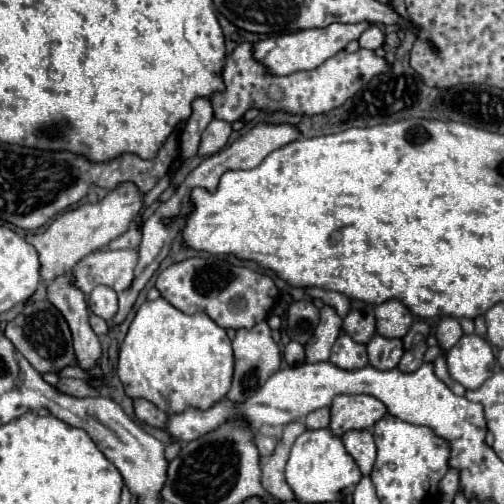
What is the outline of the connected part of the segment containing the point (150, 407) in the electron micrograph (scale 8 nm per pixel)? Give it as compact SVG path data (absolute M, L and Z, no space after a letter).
M137 398L133 400L133 406L135 406L135 416L151 426L157 426L157 428L165 428L165 422L167 422L167 414L161 412L155 404L143 400L143 398Z

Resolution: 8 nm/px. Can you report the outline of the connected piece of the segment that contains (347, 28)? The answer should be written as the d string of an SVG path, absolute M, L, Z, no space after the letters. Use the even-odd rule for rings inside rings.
M335 22L327 28L313 28L313 30L299 30L293 34L268 36L265 40L259 40L253 44L253 58L265 66L265 70L273 76L287 76L299 70L313 70L321 66L325 60L329 60L333 54L343 50L351 40L357 40L363 30L367 30L369 22L359 24L341 24Z

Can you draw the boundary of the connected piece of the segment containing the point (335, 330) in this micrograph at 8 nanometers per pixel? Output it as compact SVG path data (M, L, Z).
M325 306L321 310L321 322L315 328L313 338L305 344L305 362L325 362L329 360L331 346L335 344L339 332L341 332L341 318L331 306Z

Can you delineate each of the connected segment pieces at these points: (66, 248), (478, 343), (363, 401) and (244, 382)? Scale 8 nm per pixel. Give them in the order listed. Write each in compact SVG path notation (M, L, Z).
M123 182L95 204L83 204L75 210L61 214L43 234L29 234L25 240L35 246L41 260L41 276L49 284L53 278L69 272L81 258L107 246L111 240L127 232L133 218L143 206L143 194L133 182Z
M463 334L461 340L447 352L447 366L453 380L467 390L477 390L493 370L493 348L477 334Z
M341 394L331 404L331 426L335 436L343 436L347 430L373 428L377 420L385 416L387 408L381 400L369 394Z
M265 320L255 324L251 330L237 330L233 338L233 352L235 352L235 376L233 376L233 386L225 398L243 402L251 394L255 394L259 386L263 386L263 382L267 382L271 374L275 374L275 370L279 370L281 352L279 346L273 342L271 328Z

